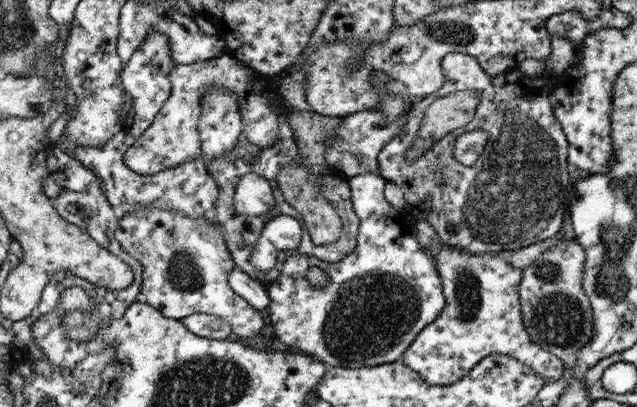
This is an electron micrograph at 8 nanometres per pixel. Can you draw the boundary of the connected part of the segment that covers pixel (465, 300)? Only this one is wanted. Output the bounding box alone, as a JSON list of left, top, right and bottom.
[401,221,564,385]

